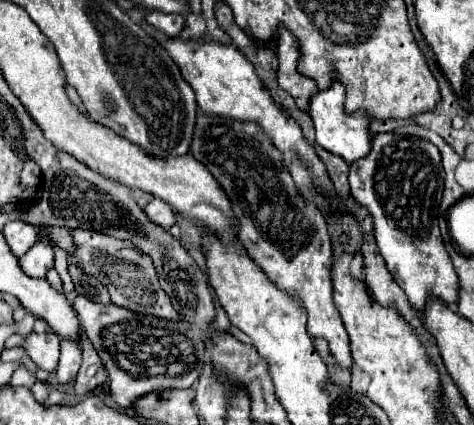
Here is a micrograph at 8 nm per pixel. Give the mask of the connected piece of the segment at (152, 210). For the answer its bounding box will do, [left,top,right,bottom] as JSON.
[144,199,176,229]

